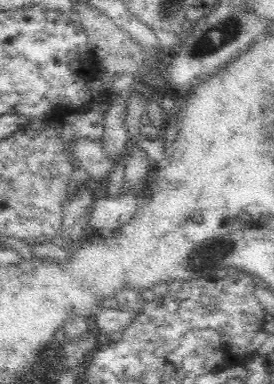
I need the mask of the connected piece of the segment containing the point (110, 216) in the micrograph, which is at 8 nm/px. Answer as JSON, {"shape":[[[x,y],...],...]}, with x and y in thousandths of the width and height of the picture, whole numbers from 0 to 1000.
{"shape":[[[354,497],[321,557],[321,596],[339,607],[394,607],[464,583],[496,555],[500,513],[453,500],[434,513],[394,513]]]}

